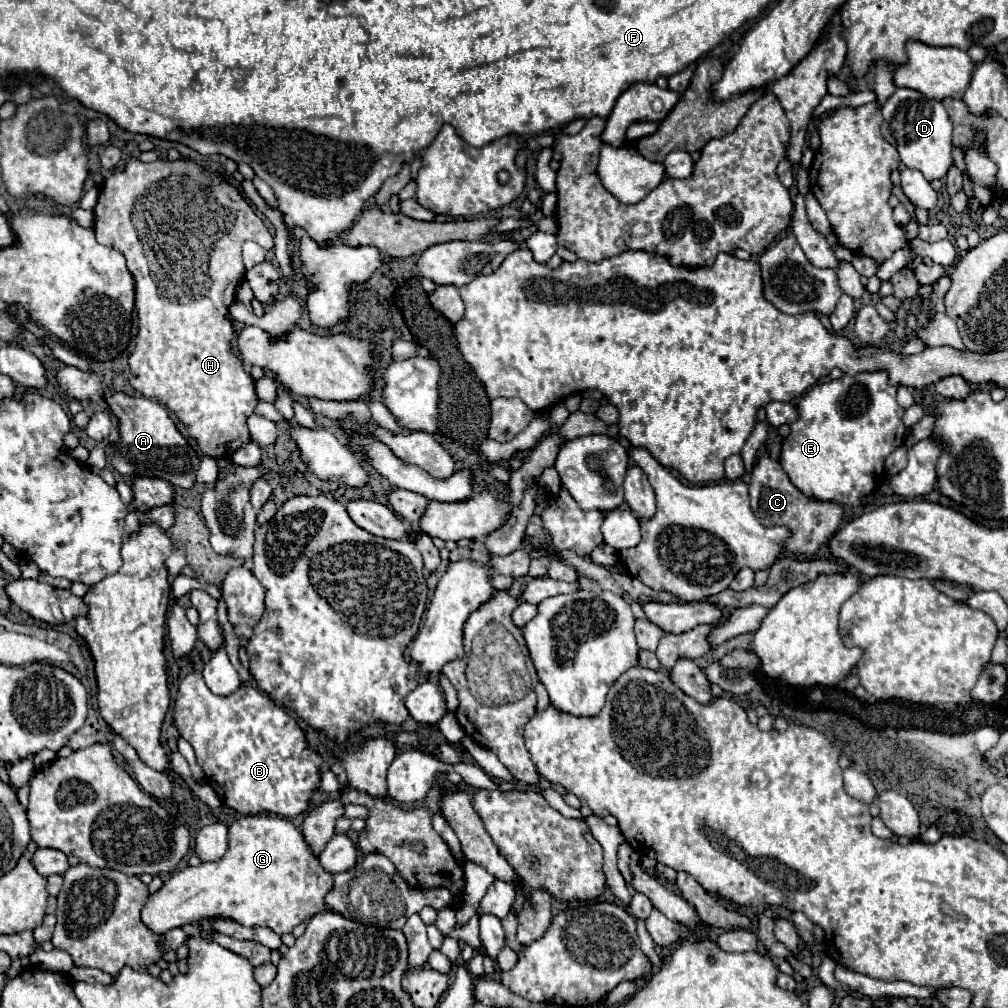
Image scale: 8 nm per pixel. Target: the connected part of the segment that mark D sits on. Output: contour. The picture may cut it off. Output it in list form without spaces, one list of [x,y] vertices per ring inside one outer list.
[[[897,88],[895,94],[883,104],[881,114],[883,114],[881,132],[885,140],[891,146],[895,146],[901,162],[907,168],[919,170],[929,182],[935,178],[947,176],[947,170],[953,164],[953,158],[951,158],[953,124],[939,100],[925,98],[921,92],[911,88]]]

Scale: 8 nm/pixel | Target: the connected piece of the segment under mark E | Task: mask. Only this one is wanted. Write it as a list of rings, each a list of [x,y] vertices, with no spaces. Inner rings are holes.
[[[861,372],[855,376],[843,376],[839,380],[827,380],[809,388],[799,404],[799,418],[791,424],[791,434],[781,446],[781,466],[789,480],[809,498],[835,500],[843,506],[863,506],[863,496],[871,496],[883,482],[885,458],[907,438],[907,428],[901,422],[903,408],[895,400],[897,388],[887,384],[883,372]]]

